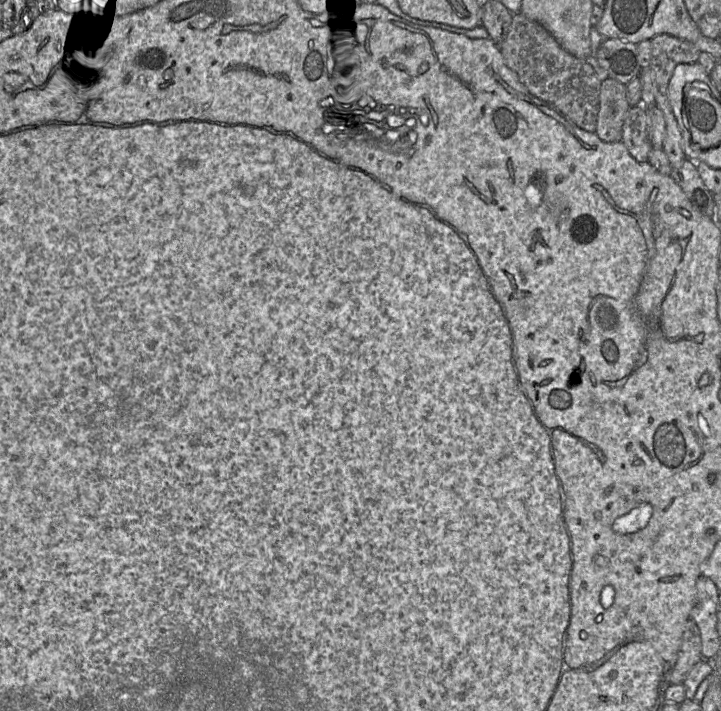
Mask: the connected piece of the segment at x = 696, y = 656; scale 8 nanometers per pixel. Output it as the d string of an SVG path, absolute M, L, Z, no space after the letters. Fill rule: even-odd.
M689 619L684 628L682 644L670 683L682 684L692 667L702 659L700 631L694 620Z

